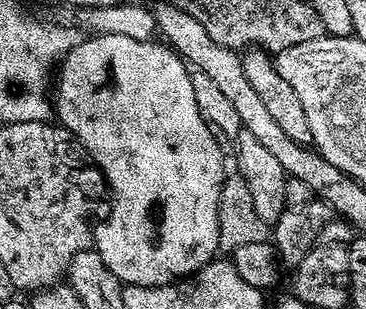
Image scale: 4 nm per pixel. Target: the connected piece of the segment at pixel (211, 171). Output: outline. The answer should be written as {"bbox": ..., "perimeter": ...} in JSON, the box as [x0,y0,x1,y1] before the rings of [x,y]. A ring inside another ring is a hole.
{"bbox":[53,35,225,287],"perimeter":[[[91,35],[80,40],[73,51],[69,51],[57,69],[53,81],[53,113],[58,124],[64,130],[68,129],[81,144],[87,148],[87,153],[99,164],[105,180],[111,184],[111,193],[115,202],[111,205],[111,214],[107,217],[107,225],[94,230],[93,248],[105,259],[105,267],[117,275],[123,285],[140,285],[141,287],[157,287],[169,285],[182,278],[190,277],[203,266],[208,265],[219,249],[219,232],[217,231],[217,199],[223,186],[225,170],[223,170],[223,153],[217,138],[211,134],[205,119],[201,119],[201,111],[197,111],[197,99],[193,99],[193,83],[189,66],[178,53],[167,43],[152,39],[142,41],[131,39],[129,35]]]}

